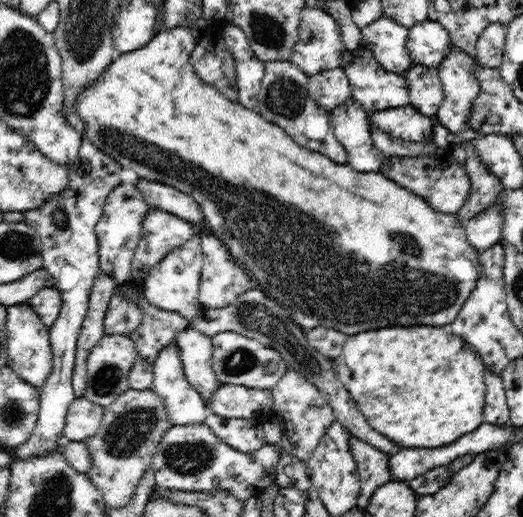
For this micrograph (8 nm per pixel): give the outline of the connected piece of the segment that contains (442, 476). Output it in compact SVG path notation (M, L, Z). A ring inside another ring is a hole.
M467 453L467 455L457 457L452 463L440 465L426 473L418 475L418 477L411 479L407 485L417 495L434 495L437 491L443 490L450 483L453 475L458 473L466 465L469 465L473 461L473 458L473 453Z

